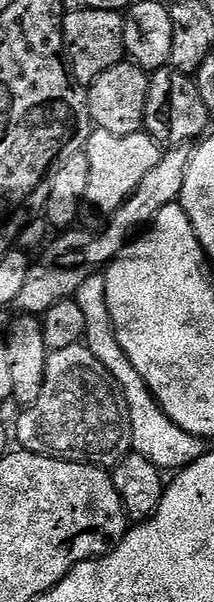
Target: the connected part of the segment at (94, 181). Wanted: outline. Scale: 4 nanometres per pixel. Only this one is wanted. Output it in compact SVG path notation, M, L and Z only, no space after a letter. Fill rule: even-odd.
M96 129L89 132L87 137L88 182L84 191L84 201L96 209L101 209L104 215L111 215L123 201L131 197L138 183L142 183L142 179L146 179L146 175L150 175L150 171L158 167L162 149L149 133L143 131L134 135L110 135L106 131Z

